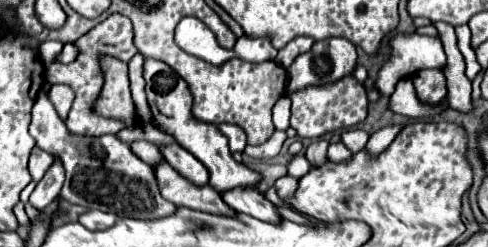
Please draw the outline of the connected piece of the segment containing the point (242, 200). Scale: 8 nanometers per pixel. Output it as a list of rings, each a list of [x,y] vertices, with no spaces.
[[[234,188],[230,192],[222,192],[222,198],[226,204],[230,204],[234,210],[242,214],[254,216],[270,224],[282,222],[278,208],[262,192],[256,192],[256,188]]]

